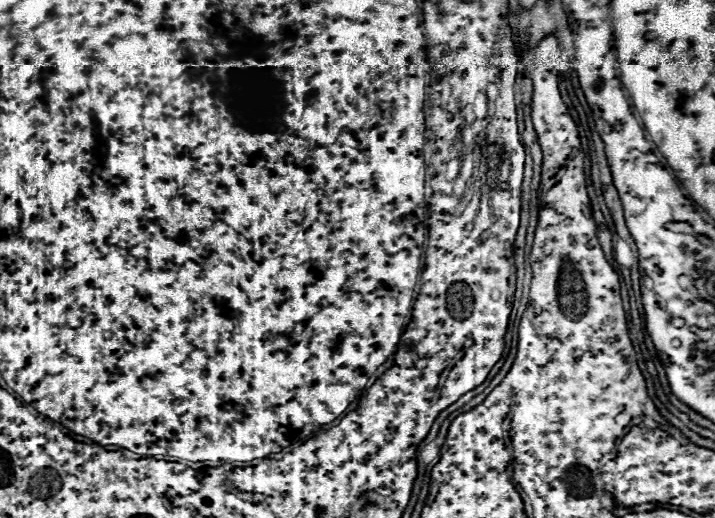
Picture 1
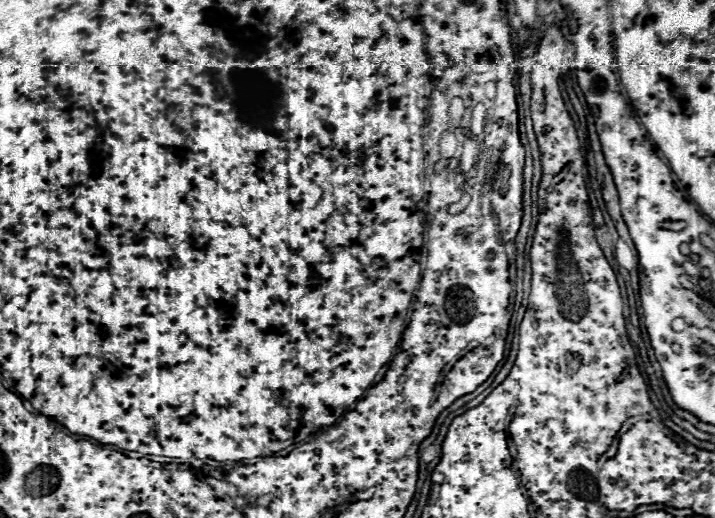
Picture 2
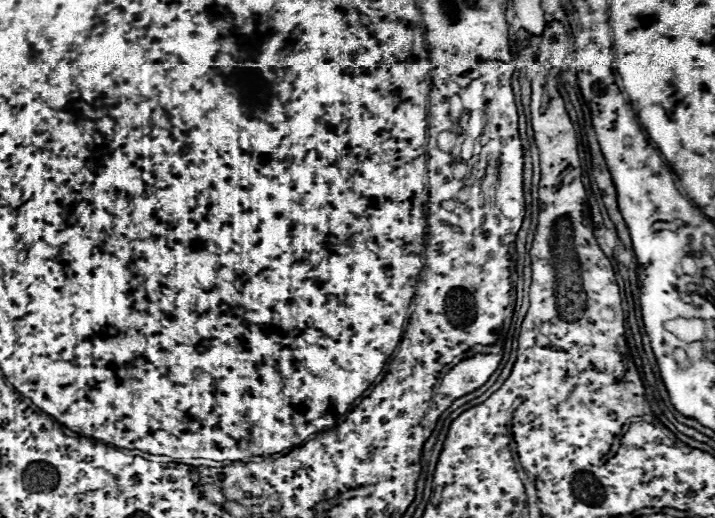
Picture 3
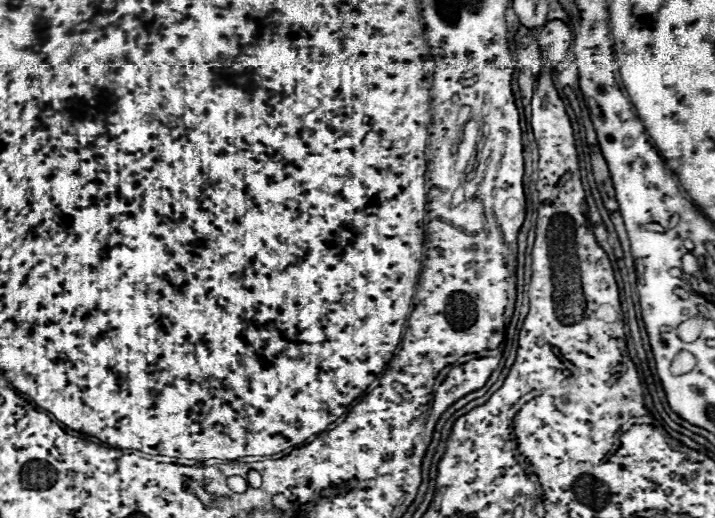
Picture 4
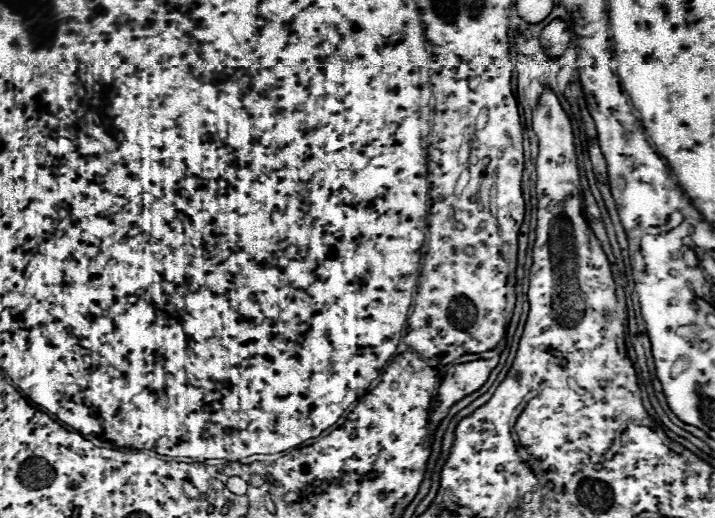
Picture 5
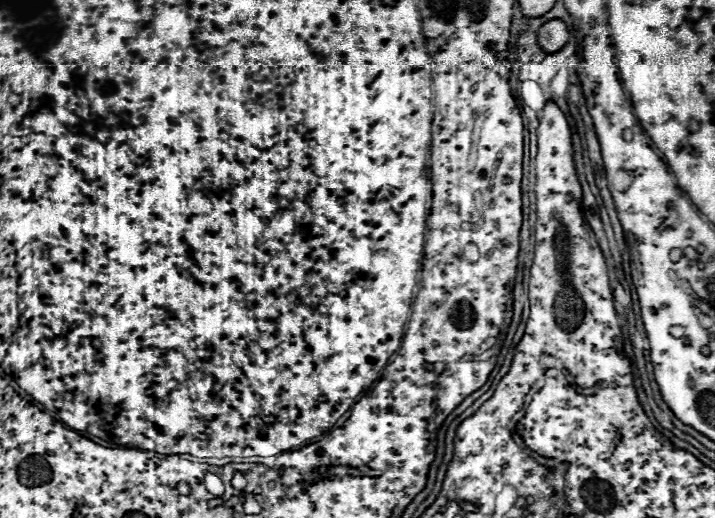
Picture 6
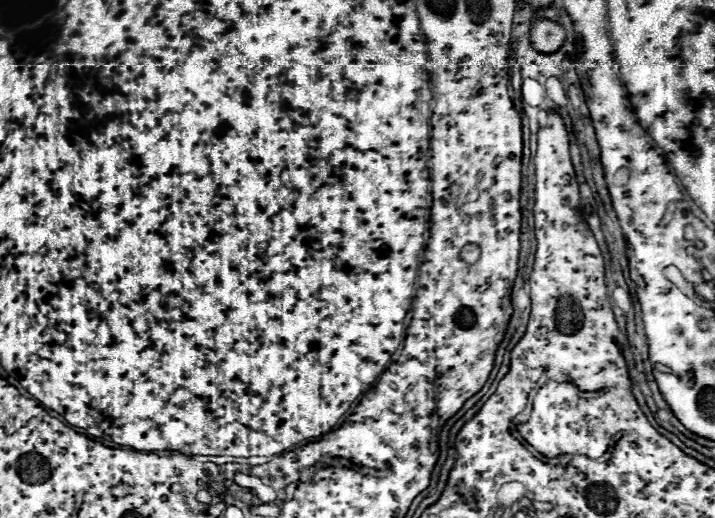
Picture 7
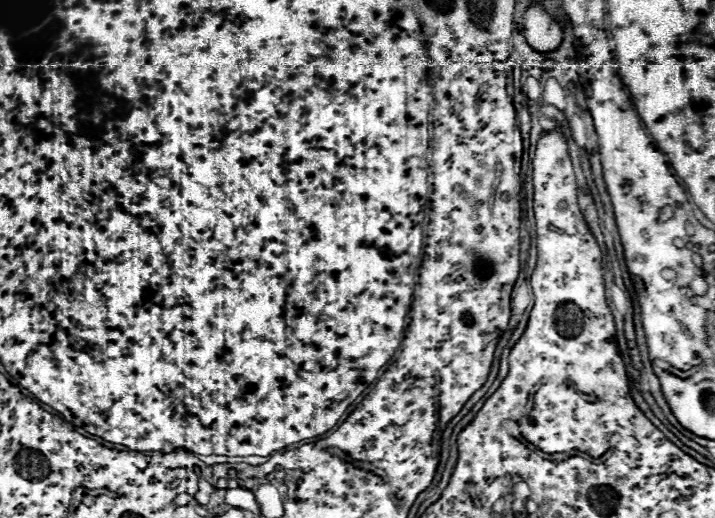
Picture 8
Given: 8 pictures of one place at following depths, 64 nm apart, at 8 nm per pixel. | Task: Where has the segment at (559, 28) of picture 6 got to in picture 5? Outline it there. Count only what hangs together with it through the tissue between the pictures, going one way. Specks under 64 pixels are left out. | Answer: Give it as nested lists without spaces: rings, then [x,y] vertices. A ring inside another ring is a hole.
[[[552,20],[548,26],[544,26],[540,34],[540,44],[546,50],[550,58],[558,58],[564,54],[570,42],[570,30],[562,20]]]

